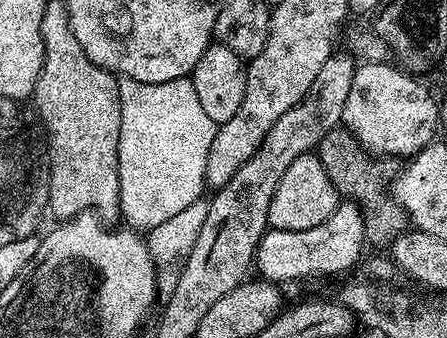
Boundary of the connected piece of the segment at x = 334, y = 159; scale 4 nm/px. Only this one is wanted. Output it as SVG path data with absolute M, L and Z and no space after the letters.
M343 128L330 131L320 141L318 157L322 168L326 168L326 176L330 176L337 195L341 199L355 202L359 210L364 212L364 241L369 247L391 247L392 242L398 240L398 236L402 236L405 230L409 229L408 213L389 193L389 184L395 183L402 169L397 159L391 156L370 156L357 138Z

